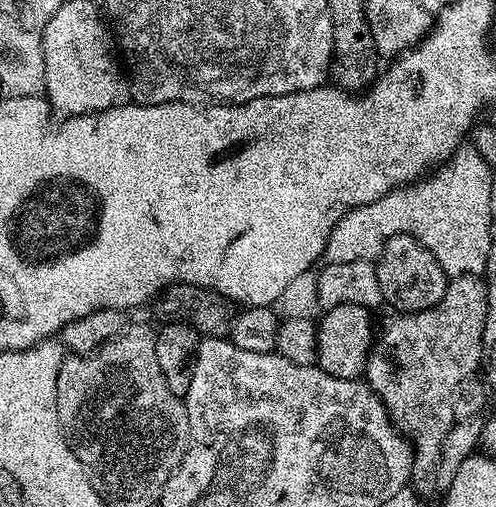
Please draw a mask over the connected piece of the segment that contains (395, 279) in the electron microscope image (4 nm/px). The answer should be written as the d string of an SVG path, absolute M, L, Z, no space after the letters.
M392 236L386 240L381 255L375 261L375 284L379 296L398 313L422 312L439 302L445 293L447 277L439 262L414 236Z

